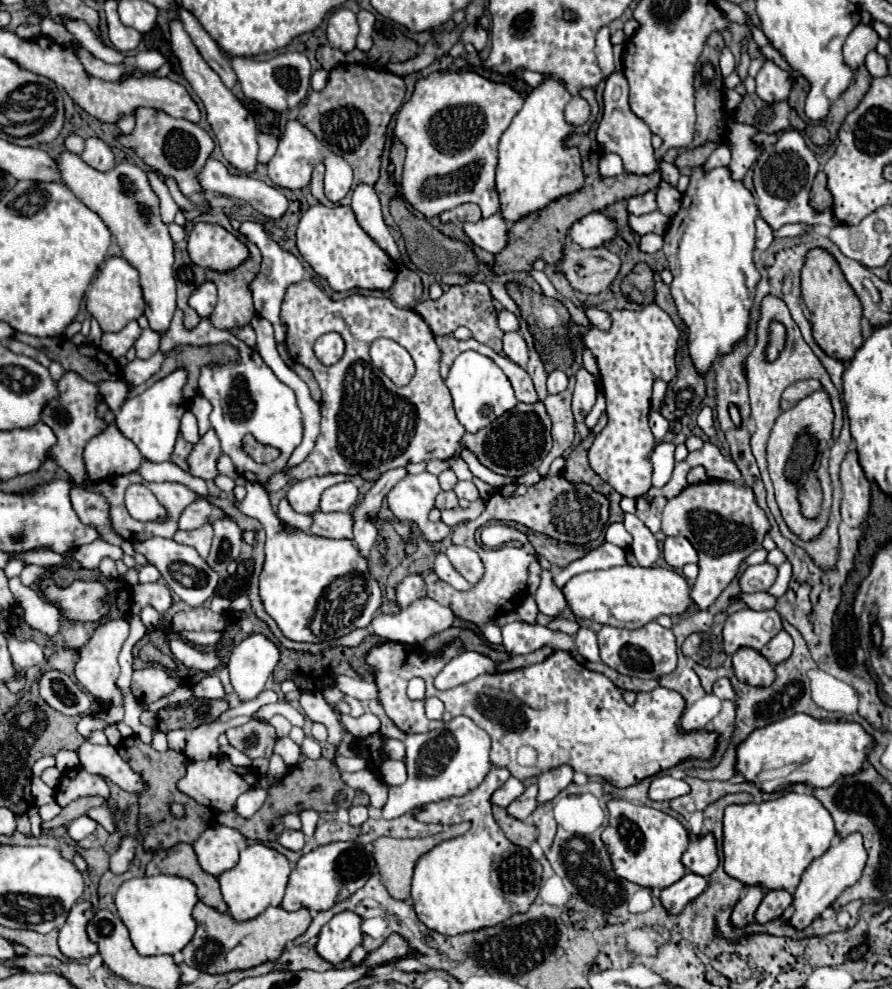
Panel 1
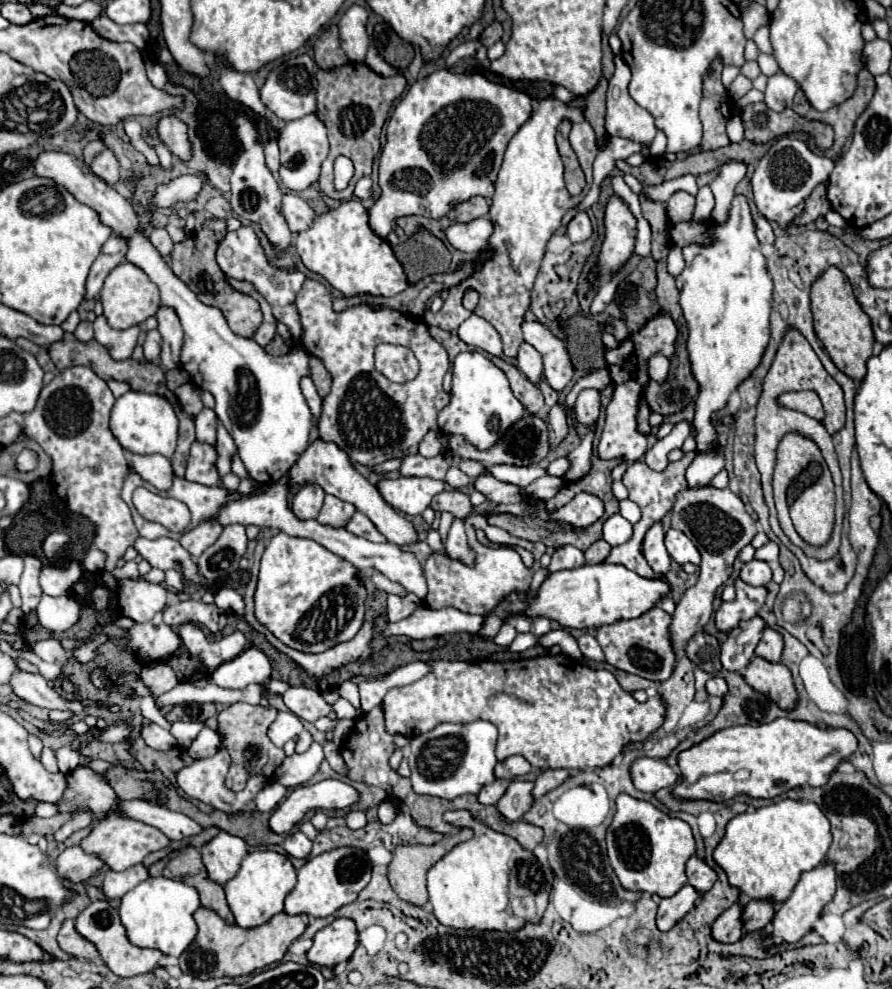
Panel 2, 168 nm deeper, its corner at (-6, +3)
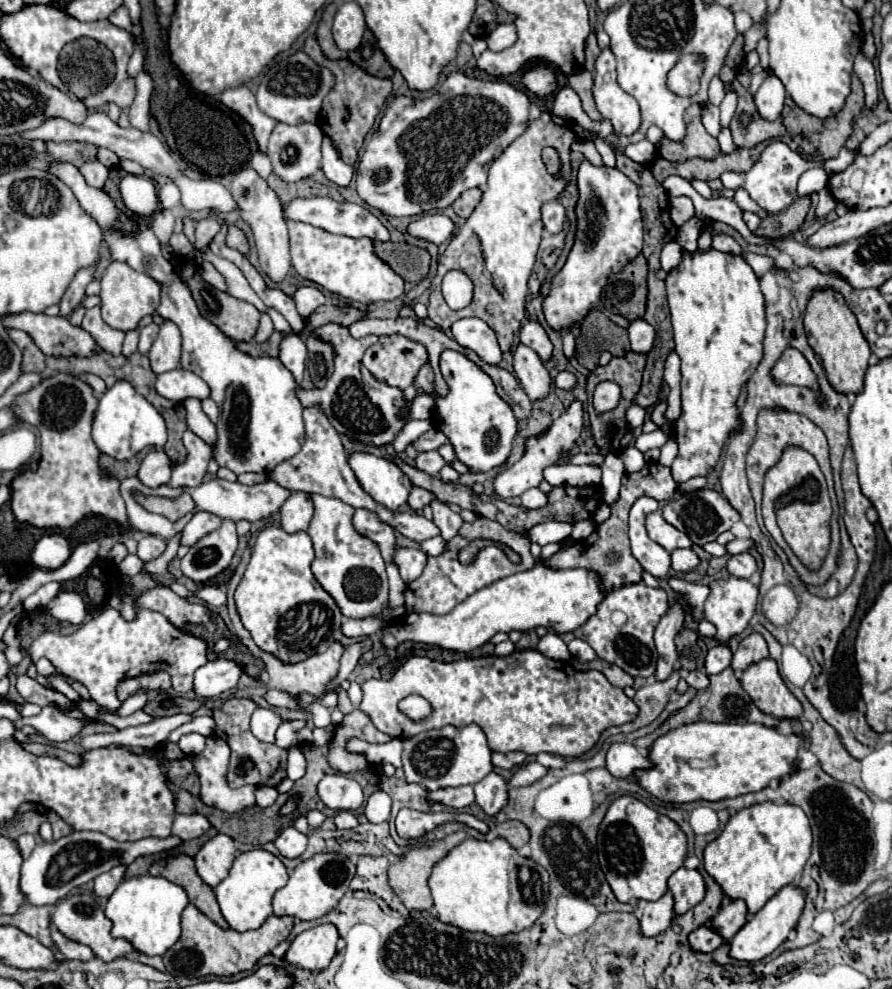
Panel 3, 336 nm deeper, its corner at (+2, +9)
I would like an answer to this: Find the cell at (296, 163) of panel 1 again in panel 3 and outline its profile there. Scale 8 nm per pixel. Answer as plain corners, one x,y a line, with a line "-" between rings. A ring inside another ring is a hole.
278,123
276,129
272,131
270,143
268,143
268,155
272,161
274,173
288,183
312,177
320,169
320,159
322,159
320,143
322,143
322,131
318,125
312,125
312,123
300,123
300,125

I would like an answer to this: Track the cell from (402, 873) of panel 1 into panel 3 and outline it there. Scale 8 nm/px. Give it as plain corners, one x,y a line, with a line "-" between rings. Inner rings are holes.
458,831
458,833
452,833
436,843
432,843
430,847
420,847
420,849
412,849
408,851
400,861
394,861
388,869
388,879
390,879
390,887
394,889
394,893
400,897
400,901
408,907
408,909
418,909
418,911
428,911
434,901
432,901
432,895
430,895
430,887
428,887
428,877
432,873
432,867
444,859
448,855
448,851
452,851
456,845
460,845
462,841
466,839
466,833
464,831

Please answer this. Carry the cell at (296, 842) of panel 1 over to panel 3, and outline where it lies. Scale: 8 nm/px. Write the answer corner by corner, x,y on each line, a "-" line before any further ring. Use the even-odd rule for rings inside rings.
294,827
284,829
284,831
278,835
278,839
274,841
274,845
278,847
278,851
280,851
284,857
288,857
288,859
300,857
300,855
304,853
304,849
306,849
306,843
308,843
306,835
300,833
300,831
296,831

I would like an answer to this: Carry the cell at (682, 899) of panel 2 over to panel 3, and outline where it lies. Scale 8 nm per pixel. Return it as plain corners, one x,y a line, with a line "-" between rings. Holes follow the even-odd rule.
670,893
660,897
658,901
646,903
644,917
640,919
640,929
642,929
644,937
656,937
670,927
672,919
674,919
672,905
674,905
674,901
672,901

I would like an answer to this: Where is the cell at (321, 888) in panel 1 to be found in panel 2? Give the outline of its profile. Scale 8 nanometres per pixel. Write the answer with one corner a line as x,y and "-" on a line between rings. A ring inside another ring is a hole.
338,847
326,853
320,853
306,861
306,865
298,871
298,883
286,897
284,911
288,915
314,915
314,917
328,917
342,905
352,903
358,893
368,885
370,881
372,863
364,849
360,847

